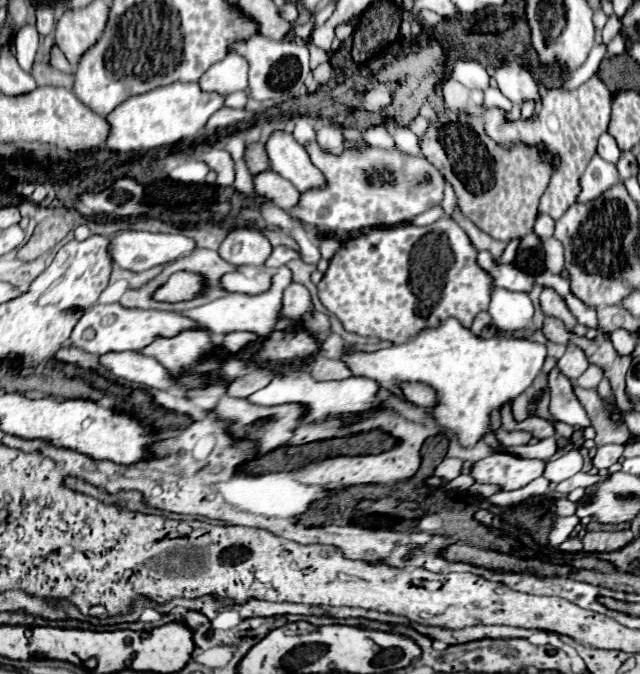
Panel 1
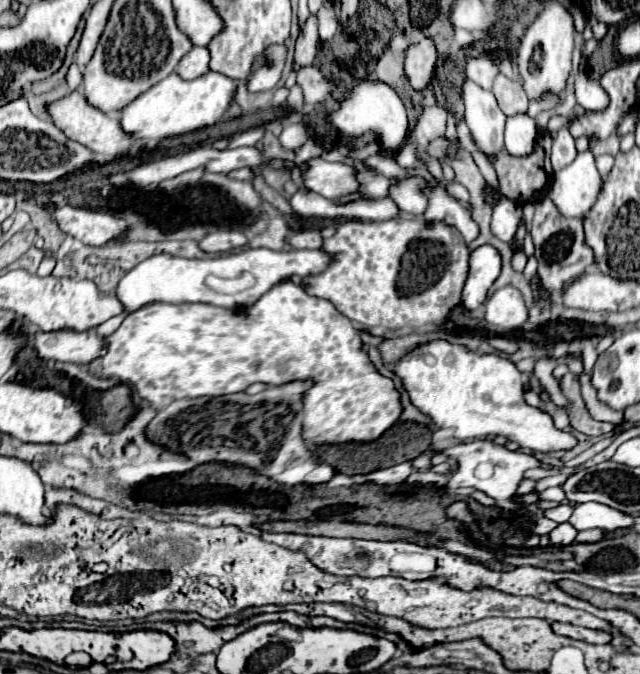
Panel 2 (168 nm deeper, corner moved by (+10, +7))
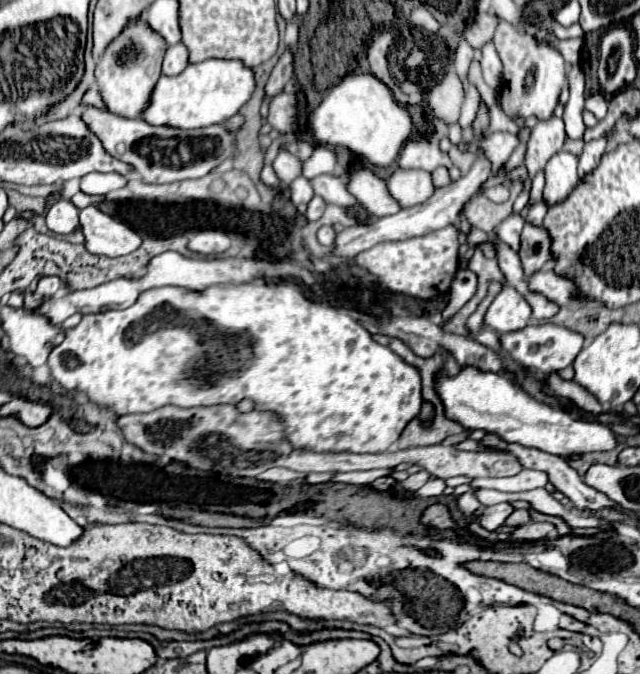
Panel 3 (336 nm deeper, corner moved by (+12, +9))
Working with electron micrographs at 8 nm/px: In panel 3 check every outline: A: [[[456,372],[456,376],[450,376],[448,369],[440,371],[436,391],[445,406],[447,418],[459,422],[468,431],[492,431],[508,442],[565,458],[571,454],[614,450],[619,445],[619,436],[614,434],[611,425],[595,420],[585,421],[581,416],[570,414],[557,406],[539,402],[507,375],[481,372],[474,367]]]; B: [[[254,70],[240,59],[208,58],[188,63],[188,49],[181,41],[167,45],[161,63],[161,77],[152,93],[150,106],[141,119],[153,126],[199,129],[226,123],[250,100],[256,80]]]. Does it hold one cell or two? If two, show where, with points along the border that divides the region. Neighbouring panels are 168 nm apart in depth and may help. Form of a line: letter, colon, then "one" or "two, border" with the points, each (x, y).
A: one
B: two, border (189, 64), (175, 75), (161, 75)

